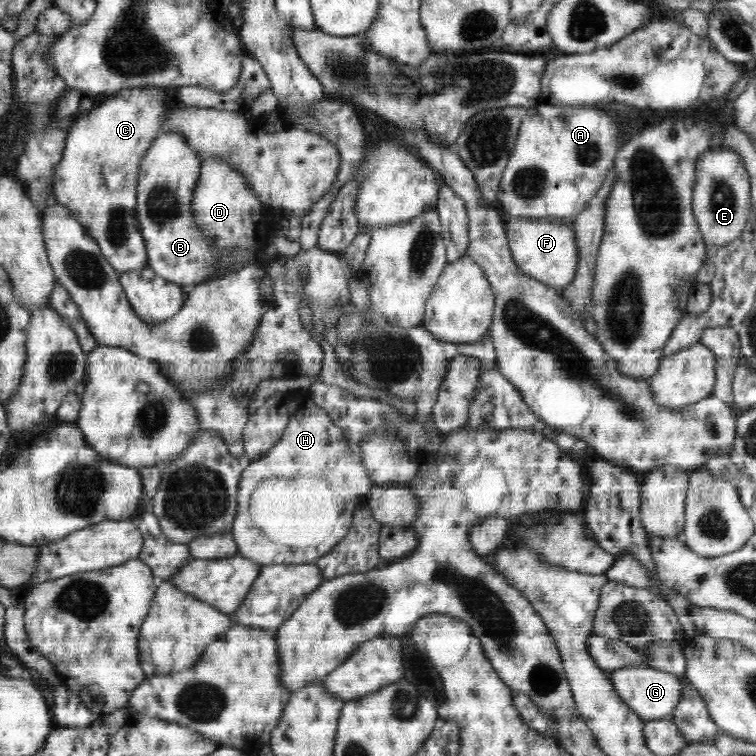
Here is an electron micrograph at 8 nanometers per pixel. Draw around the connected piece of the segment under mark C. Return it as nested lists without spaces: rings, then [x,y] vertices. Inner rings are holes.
[[[135,86],[119,90],[101,104],[95,104],[93,109],[84,115],[84,119],[73,122],[68,128],[60,162],[55,166],[53,194],[56,204],[68,207],[68,210],[76,215],[78,222],[86,228],[90,237],[96,239],[102,255],[120,276],[149,266],[148,252],[136,212],[136,185],[143,156],[152,141],[161,133],[160,128],[168,118],[169,109],[172,109],[172,106],[168,102],[164,87]],[[114,170],[124,172],[124,183],[121,187],[110,191],[106,187],[104,172]]]

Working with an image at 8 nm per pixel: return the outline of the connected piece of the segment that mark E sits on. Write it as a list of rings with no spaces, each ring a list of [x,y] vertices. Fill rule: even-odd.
[[[720,148],[705,150],[696,161],[695,180],[693,188],[693,213],[697,220],[703,240],[707,245],[717,247],[726,246],[735,241],[748,226],[748,216],[752,213],[751,184],[748,171],[744,165],[740,166],[730,178],[722,178],[720,182],[714,182],[708,174],[702,172],[702,158],[704,154],[710,154]]]

